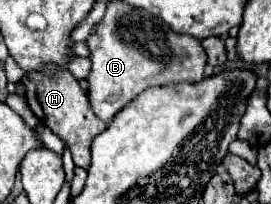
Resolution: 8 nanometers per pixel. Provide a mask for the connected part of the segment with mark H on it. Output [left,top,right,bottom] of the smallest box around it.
[20,68,106,168]

